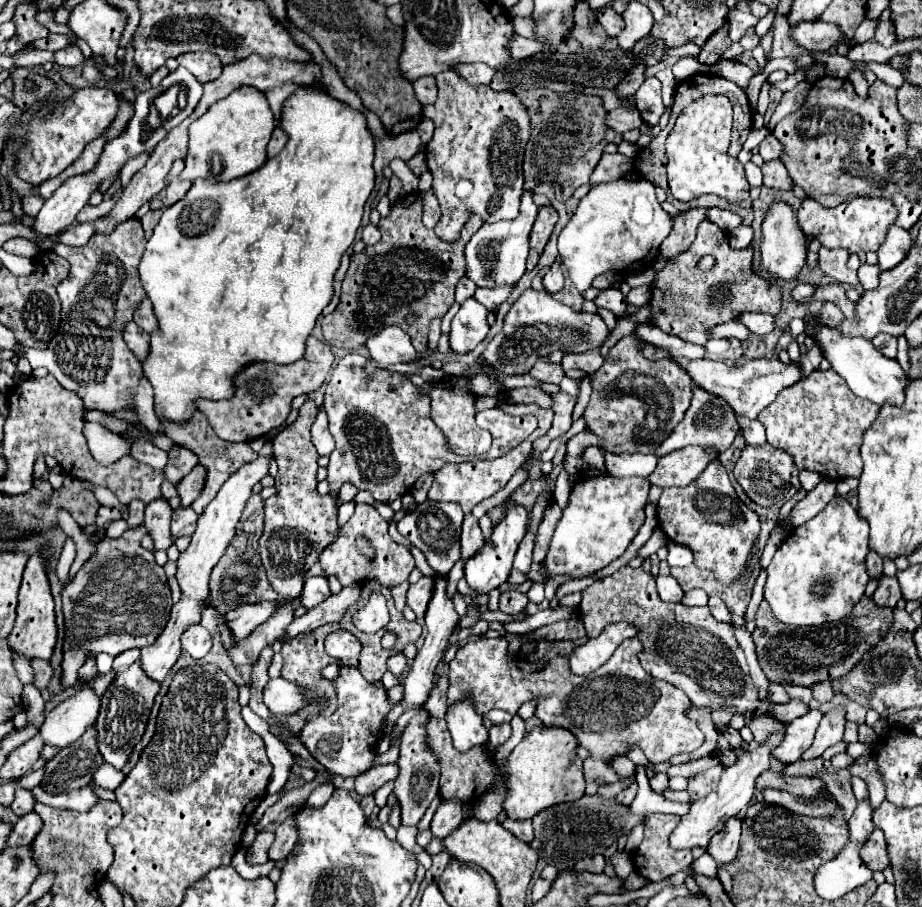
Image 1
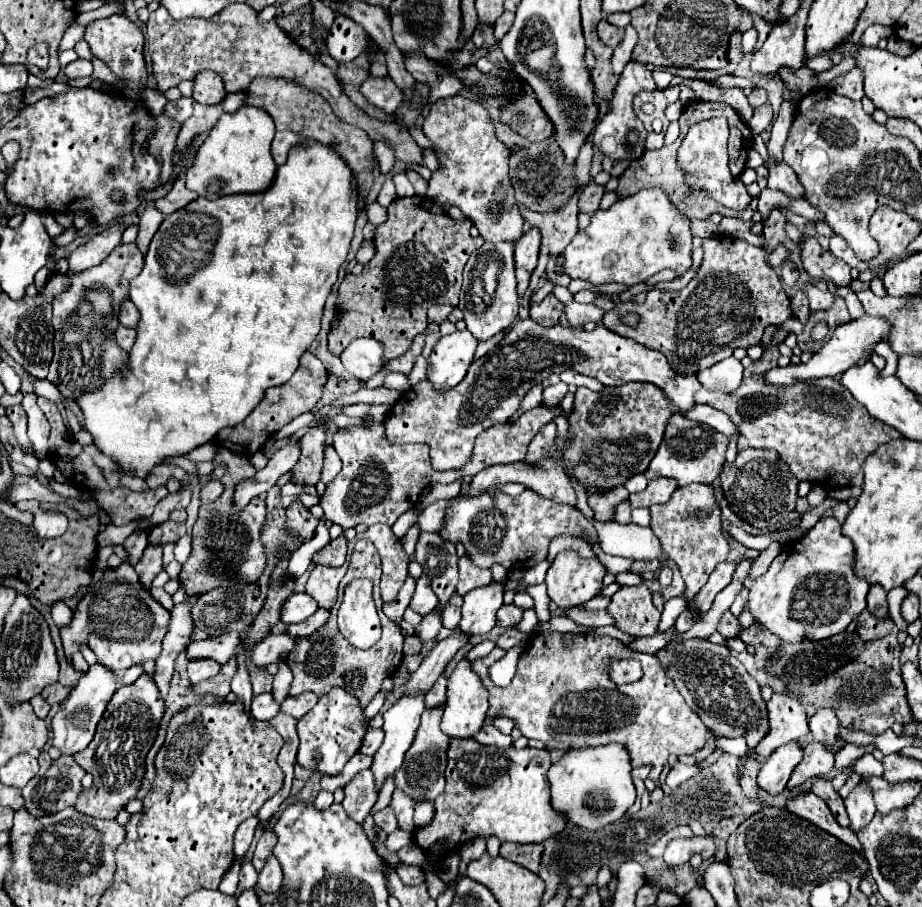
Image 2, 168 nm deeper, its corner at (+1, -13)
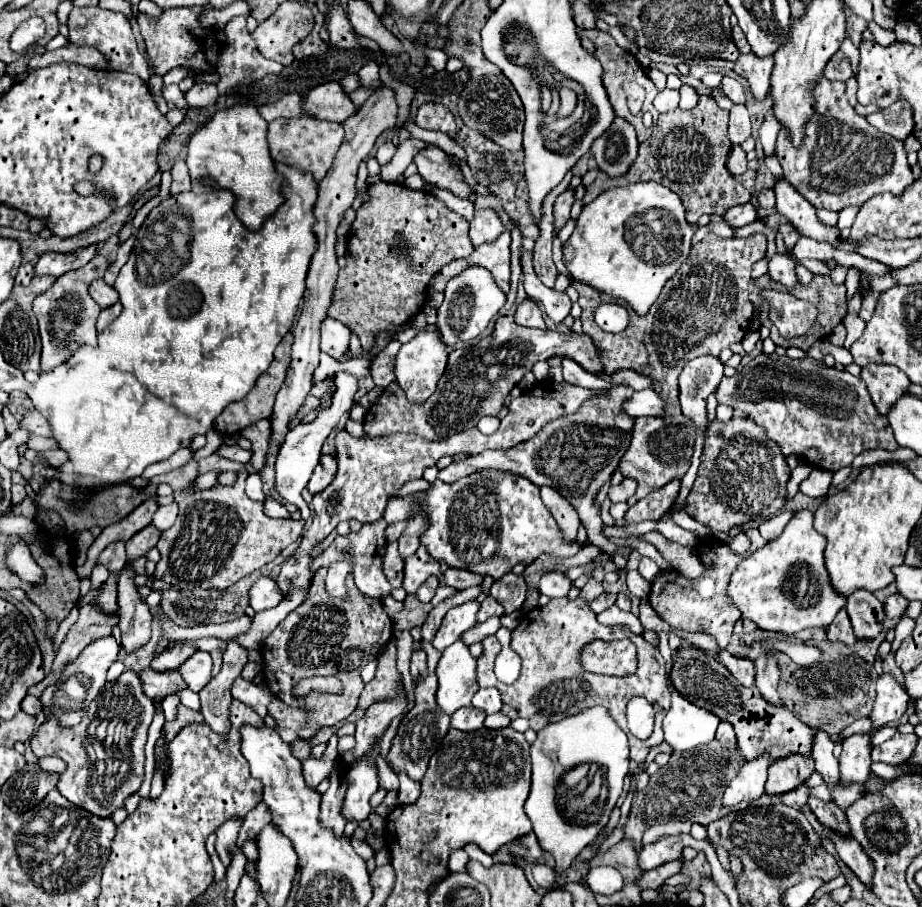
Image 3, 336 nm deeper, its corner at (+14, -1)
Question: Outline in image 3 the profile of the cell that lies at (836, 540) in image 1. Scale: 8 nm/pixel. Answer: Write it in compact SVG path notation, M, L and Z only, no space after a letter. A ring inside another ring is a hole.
M812 511L796 513L780 537L748 555L732 575L728 595L742 611L742 617L752 619L760 629L792 635L802 629L824 627L830 625L836 613L846 605L846 597L830 585L826 573L826 537L822 537L812 523Z

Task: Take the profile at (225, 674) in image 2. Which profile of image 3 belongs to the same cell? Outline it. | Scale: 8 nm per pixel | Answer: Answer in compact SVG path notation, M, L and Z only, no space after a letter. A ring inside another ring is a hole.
M146 667L140 671L140 679L144 693L150 699L164 699L176 689L186 689L186 683L178 671L154 671L152 667Z

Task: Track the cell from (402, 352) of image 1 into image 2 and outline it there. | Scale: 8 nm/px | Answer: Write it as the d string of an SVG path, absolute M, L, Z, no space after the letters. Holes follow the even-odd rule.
M353 339L339 355L345 369L361 381L367 381L383 369L383 345L375 339Z

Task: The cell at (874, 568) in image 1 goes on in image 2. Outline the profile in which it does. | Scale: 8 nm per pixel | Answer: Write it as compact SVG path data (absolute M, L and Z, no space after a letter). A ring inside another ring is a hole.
M873 585L867 593L867 609L873 617L877 619L885 619L889 617L889 609L887 609L887 593L883 589L879 589L879 585Z

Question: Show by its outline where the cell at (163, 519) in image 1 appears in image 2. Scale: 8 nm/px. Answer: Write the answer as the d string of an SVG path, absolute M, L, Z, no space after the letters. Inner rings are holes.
M149 545L141 557L141 561L135 565L135 571L139 575L139 581L143 585L143 589L151 589L151 583L153 579L157 577L157 573L163 569L163 563L161 563L161 547L153 547Z

